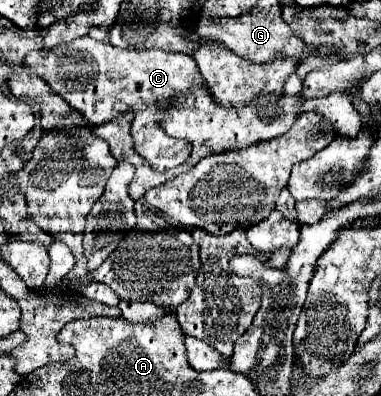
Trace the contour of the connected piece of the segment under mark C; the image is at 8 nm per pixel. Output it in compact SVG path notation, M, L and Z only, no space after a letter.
M86 35L56 45L56 49L30 51L24 65L30 73L44 79L56 95L80 111L90 125L102 125L114 121L116 115L122 115L124 111L134 111L130 135L136 143L136 151L152 165L152 169L168 171L190 157L188 141L168 137L160 129L160 121L164 119L164 111L172 105L172 99L194 87L206 87L194 57L160 49L118 49Z

